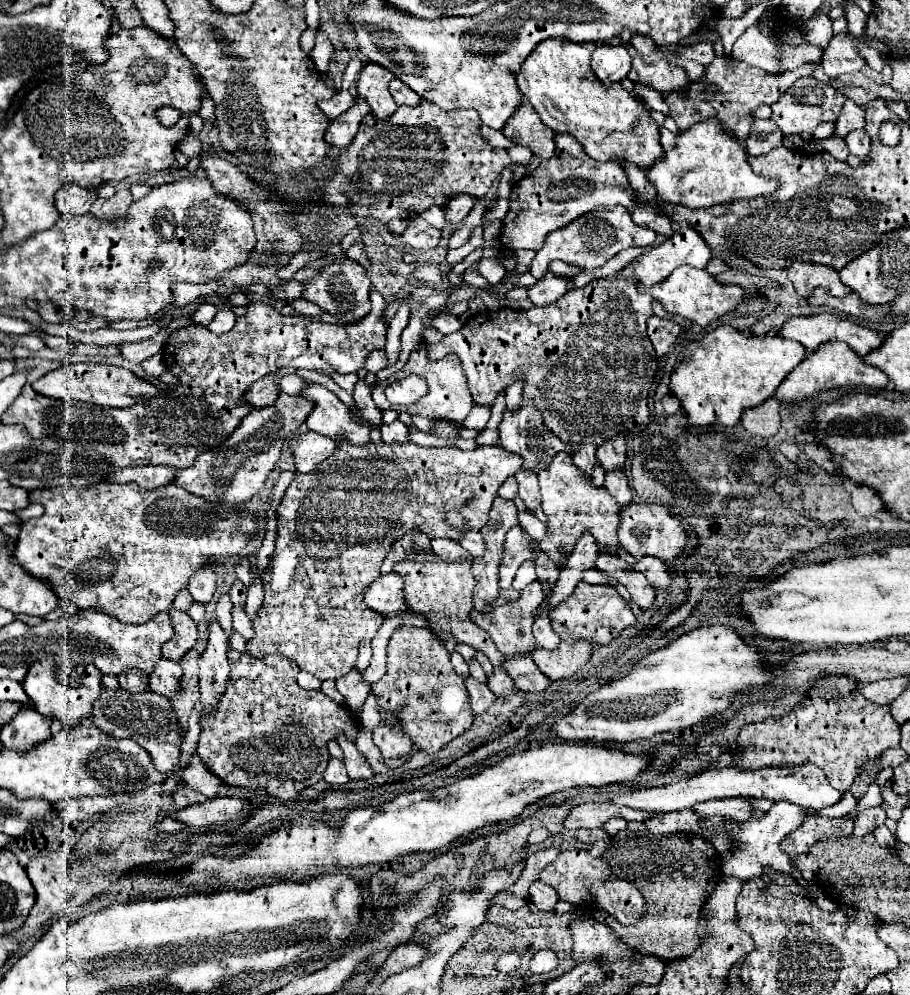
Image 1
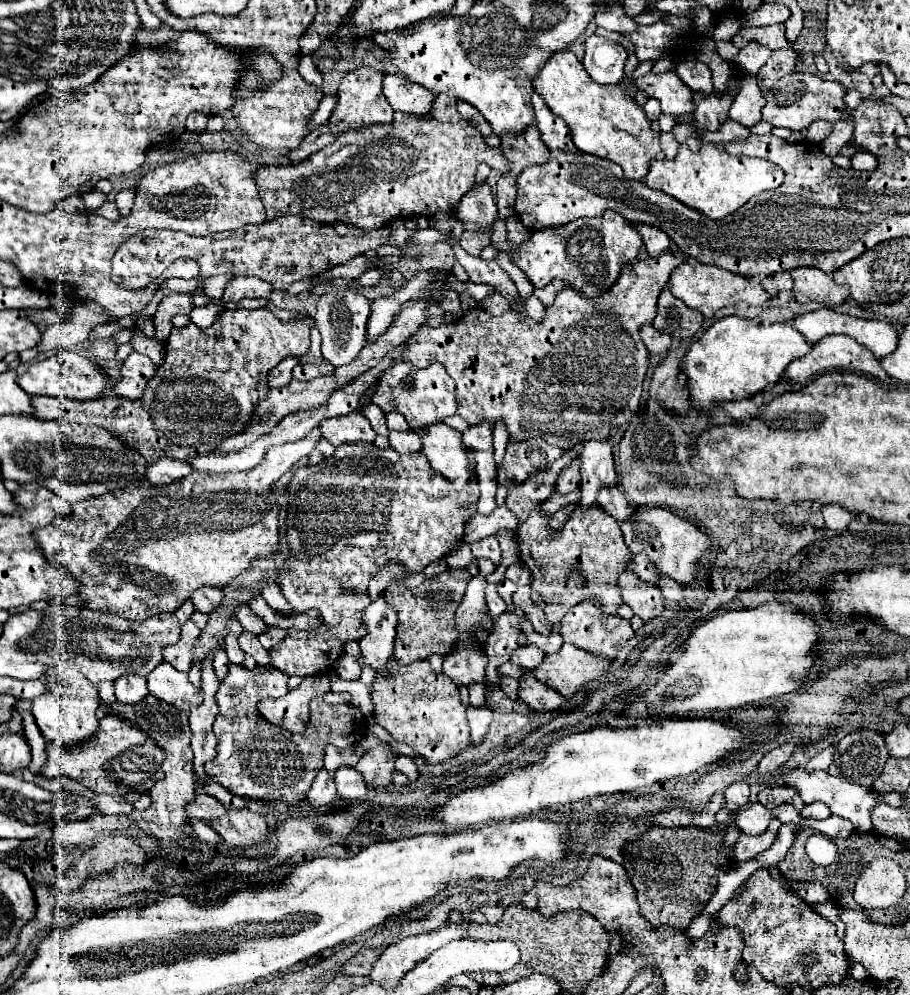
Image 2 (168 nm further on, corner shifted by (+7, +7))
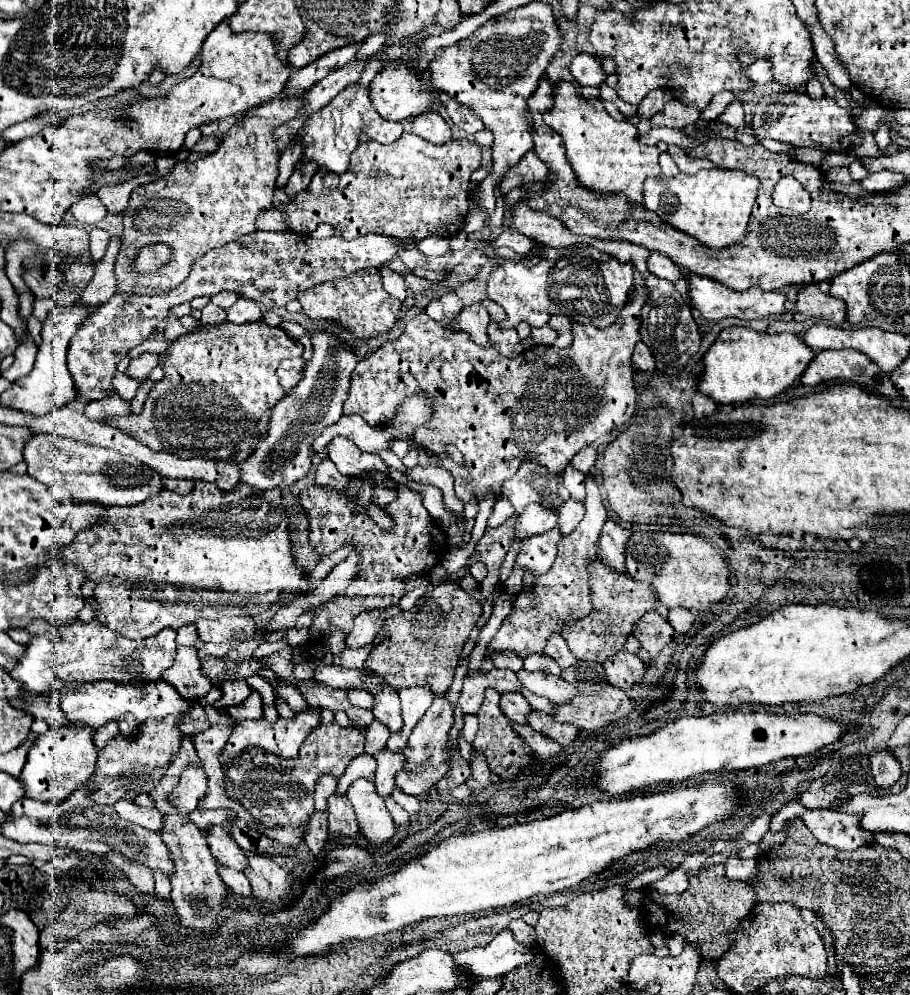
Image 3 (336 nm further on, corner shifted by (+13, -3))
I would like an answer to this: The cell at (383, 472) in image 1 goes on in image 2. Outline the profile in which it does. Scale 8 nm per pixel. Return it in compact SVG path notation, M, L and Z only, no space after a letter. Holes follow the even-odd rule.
M343 444L333 458L325 458L315 466L297 468L289 486L289 514L287 514L287 542L291 558L287 570L279 580L281 594L291 602L295 612L319 608L321 626L311 632L289 630L287 636L269 650L273 666L287 676L317 676L329 672L343 654L349 640L365 636L363 612L371 603L367 596L369 580L387 562L399 562L409 572L423 572L427 564L445 558L463 540L465 522L477 512L479 486L477 478L457 492L453 484L439 472L431 470L423 452L399 454L393 448L377 448L371 444Z

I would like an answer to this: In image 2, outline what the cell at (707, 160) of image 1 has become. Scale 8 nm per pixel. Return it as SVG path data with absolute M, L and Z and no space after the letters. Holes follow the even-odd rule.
M703 144L699 152L691 152L687 146L679 146L675 160L653 160L645 184L653 190L671 194L681 204L705 214L711 220L721 220L737 212L753 196L781 186L783 170L761 158L731 156L715 144Z

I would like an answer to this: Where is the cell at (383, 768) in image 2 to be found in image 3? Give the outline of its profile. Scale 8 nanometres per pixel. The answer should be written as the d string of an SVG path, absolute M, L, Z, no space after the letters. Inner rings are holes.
M359 778L349 786L347 798L355 808L359 830L369 842L381 846L383 842L391 840L391 836L395 834L395 824L385 806L385 800L377 794L375 782Z

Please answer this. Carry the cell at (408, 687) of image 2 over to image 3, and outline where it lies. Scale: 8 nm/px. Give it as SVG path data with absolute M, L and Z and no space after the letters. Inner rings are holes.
M447 740L447 754L449 754L449 760L447 760L447 774L437 782L437 788L441 790L451 790L451 788L457 788L459 784L463 784L469 774L471 774L471 768L469 764L463 760L463 756L459 754L459 748L453 746L453 740Z

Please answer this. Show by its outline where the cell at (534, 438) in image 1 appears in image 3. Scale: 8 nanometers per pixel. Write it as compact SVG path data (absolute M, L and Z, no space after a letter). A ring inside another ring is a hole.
M523 462L519 470L503 484L501 496L505 496L513 504L517 514L533 502L541 502L551 508L561 506L559 484L555 476L551 476L545 466L535 462Z

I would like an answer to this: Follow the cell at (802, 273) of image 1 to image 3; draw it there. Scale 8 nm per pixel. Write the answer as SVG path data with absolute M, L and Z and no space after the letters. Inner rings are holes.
M811 284L811 286L799 290L793 318L797 322L803 322L813 316L839 326L845 322L845 304L843 304L843 300L821 292L817 284Z

